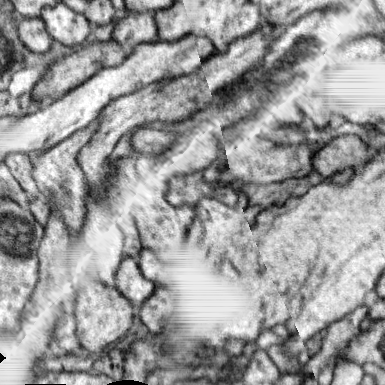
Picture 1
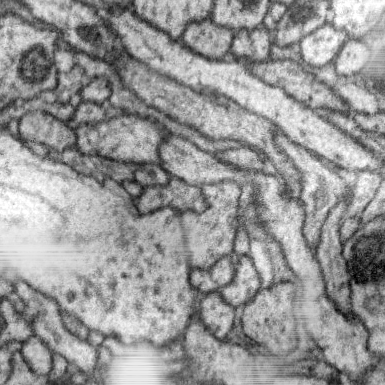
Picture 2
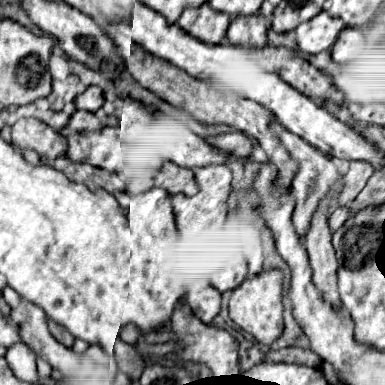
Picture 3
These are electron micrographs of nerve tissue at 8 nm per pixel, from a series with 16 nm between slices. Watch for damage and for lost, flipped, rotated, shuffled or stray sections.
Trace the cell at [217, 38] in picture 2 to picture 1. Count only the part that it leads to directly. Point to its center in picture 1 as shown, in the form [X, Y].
[178, 22]

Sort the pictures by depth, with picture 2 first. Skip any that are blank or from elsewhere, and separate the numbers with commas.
2, 3, 1

